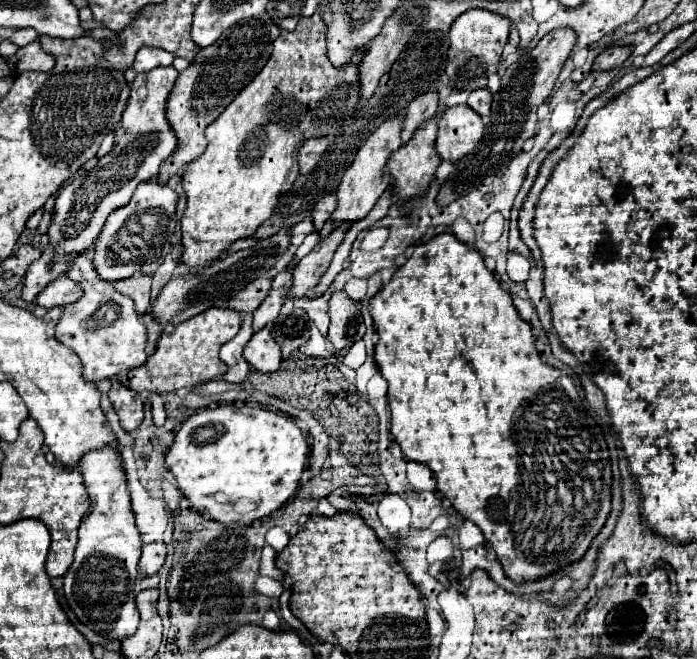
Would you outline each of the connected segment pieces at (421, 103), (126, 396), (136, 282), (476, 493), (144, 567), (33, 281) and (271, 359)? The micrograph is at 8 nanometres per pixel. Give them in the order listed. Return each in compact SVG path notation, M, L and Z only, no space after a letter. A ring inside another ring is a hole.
M429 91L425 95L419 95L417 99L411 101L409 109L407 109L407 115L405 115L405 121L403 121L403 129L401 129L401 145L405 145L405 141L409 141L413 137L413 133L431 117L435 117L437 113L437 93L435 91Z
M113 383L109 391L109 399L121 419L121 427L127 433L135 431L143 421L143 401L139 399L139 395L121 383Z
M135 273L129 279L113 283L117 293L123 293L135 301L137 315L145 315L149 309L149 291L151 291L151 277L143 273Z
M443 233L427 241L425 245L417 245L413 255L407 259L403 267L399 267L393 279L371 299L371 315L375 321L375 329L379 333L379 343L375 347L375 361L379 365L381 375L389 383L389 407L391 407L391 435L399 443L407 461L423 463L431 469L437 479L437 491L449 499L453 509L463 517L473 521L481 531L485 541L497 553L497 561L503 565L505 575L521 585L525 581L535 581L547 577L551 573L563 571L567 565L579 561L597 533L603 529L609 513L611 513L611 457L605 445L603 431L595 419L595 415L587 409L581 399L573 379L567 371L555 369L541 361L541 355L535 349L535 337L531 333L531 325L523 321L515 307L509 291L505 291L495 275L485 267L483 257L461 243L455 235Z
M165 543L143 545L143 553L141 553L141 561L139 561L139 569L143 571L143 575L157 573L161 569L161 565L165 563L165 555L167 555Z
M159 67L149 73L137 73L131 85L129 105L123 111L121 123L115 127L115 149L101 157L95 169L77 175L65 185L65 189L59 191L53 207L53 221L47 229L47 237L53 245L49 245L49 249L41 249L41 257L29 265L21 289L23 301L33 303L37 293L41 293L49 281L65 275L69 271L69 261L91 249L109 213L125 207L139 183L157 177L161 163L177 149L177 137L165 119L165 105L175 79L175 67Z
M261 329L249 339L249 343L243 349L243 357L251 367L255 367L261 373L273 373L281 365L279 345L271 337L269 329Z

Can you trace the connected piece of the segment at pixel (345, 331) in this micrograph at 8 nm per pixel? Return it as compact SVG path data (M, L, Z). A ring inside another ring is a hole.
M345 291L333 293L329 301L329 317L329 341L337 351L349 349L365 335L363 317L357 311L357 303Z

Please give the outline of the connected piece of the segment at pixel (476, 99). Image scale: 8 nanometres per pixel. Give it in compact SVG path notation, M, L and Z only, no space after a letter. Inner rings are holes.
M477 89L469 95L467 99L467 105L477 111L481 117L487 117L489 115L489 109L491 109L491 93L489 89Z

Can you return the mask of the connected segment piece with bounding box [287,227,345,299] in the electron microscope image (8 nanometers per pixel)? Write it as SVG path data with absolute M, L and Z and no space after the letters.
M341 227L335 229L329 237L321 239L307 257L303 257L297 263L295 273L293 273L293 285L289 289L287 299L303 297L309 289L313 289L319 283L319 279L323 277L325 269L329 267L329 263L331 263L331 259L335 255L337 247L341 245L343 237L345 237L345 229L341 229Z

